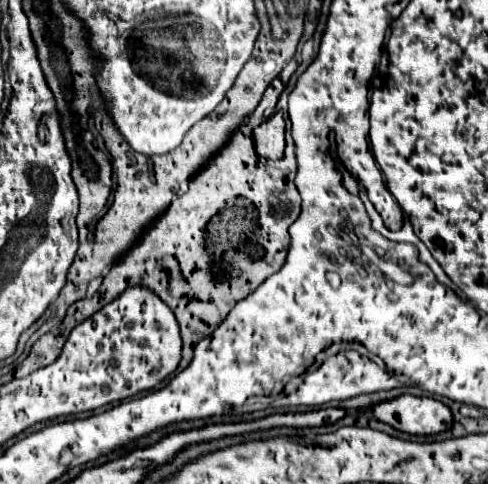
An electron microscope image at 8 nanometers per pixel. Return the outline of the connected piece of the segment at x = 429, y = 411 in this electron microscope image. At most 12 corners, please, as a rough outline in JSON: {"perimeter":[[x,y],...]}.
{"perimeter":[[399,395],[369,415],[411,435],[435,435],[453,423],[445,403]]}

